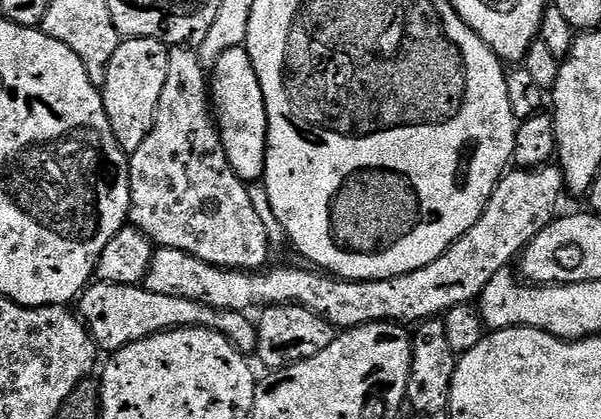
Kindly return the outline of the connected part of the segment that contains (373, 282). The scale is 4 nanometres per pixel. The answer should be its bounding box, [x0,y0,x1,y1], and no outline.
[143,165,566,329]

